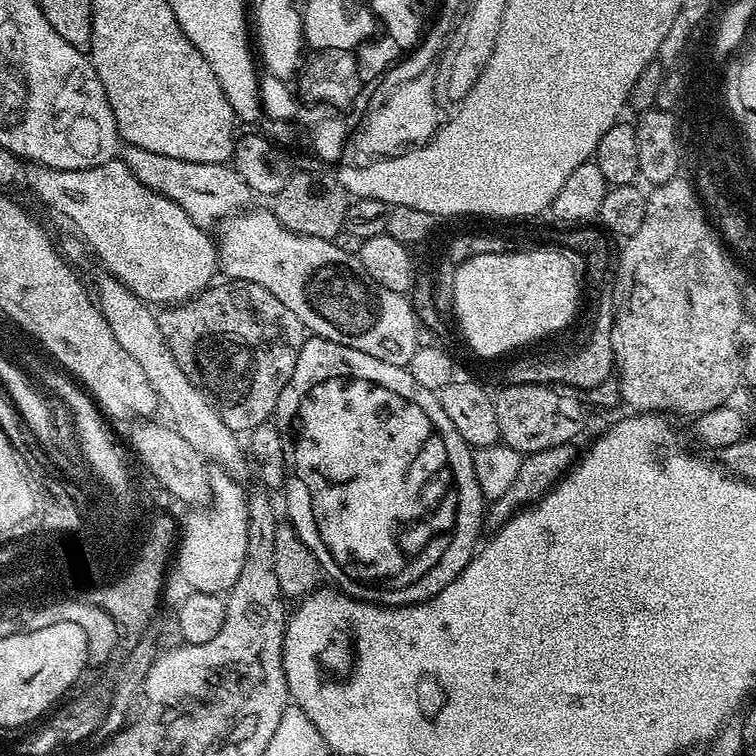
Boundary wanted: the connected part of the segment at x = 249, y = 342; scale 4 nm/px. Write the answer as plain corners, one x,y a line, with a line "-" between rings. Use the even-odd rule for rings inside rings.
245,280
223,283
205,288
191,300
165,307
156,321
186,378
190,378
190,382
215,403
216,412
230,430
248,434
262,426
262,422
275,417
276,403
286,382
290,382
294,374
298,354
306,339
306,329
298,314
294,314
290,306
282,306
266,286

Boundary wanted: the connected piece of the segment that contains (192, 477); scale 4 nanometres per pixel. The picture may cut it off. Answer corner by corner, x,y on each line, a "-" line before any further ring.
140,420
132,428
132,448
136,456
145,465
147,471
156,473
159,480
164,480
171,492
176,492
173,501
188,506
204,506
209,503
211,495
210,470
204,457
195,452
182,434
167,423
160,424
158,420

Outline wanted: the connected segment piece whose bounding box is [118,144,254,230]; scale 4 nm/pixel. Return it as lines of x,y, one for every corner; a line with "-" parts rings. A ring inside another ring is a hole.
124,144
118,153
119,159
124,161
130,174
142,182
150,190
170,198
195,224
201,228
211,229
226,216
234,216
237,212
247,209
254,194
242,182
236,169
228,164
211,164
210,162
186,162
182,158
166,158
166,154
153,154
151,150
142,150
142,146

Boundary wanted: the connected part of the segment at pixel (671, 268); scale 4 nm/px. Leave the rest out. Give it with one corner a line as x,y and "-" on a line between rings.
676,179
665,184
655,185
647,193
646,219
642,221
642,227
638,229
638,234
627,237
623,241
624,249
620,252
620,265
616,268
614,283
618,285
619,291
616,293
616,305
619,305
619,316
613,340
615,340
614,358
615,367
618,369
618,377
622,382
622,391
627,401
631,404
645,408
647,412
657,414
673,414
681,412
684,416
695,418
704,412
709,412
715,408
723,408
728,404
728,394
733,392
733,384
737,380
737,357
742,353
742,344
736,341
736,335
740,332
740,320
745,319
743,312
743,302
740,299
740,289
738,288
738,272
733,269
728,272
729,253
724,253
724,248
720,245
720,240
716,237
714,229
708,225
708,216
705,205
697,190
693,185
686,182
678,182

